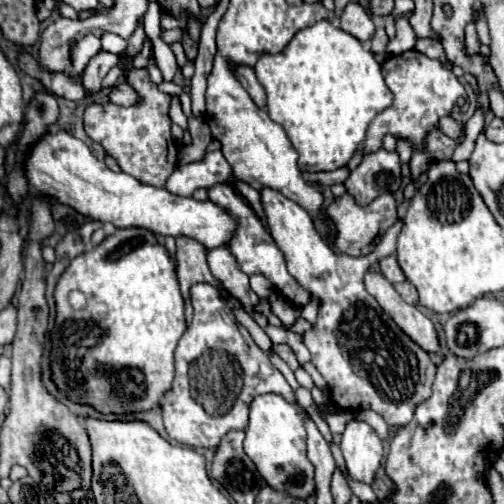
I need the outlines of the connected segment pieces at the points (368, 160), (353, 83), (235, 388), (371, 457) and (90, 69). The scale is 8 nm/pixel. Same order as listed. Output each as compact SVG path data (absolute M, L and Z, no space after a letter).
M378 149L364 155L362 163L350 173L344 185L360 205L368 205L372 199L382 195L382 191L396 193L402 187L398 153Z
M318 21L312 27L300 29L282 53L262 55L254 65L254 71L268 95L268 115L284 127L288 139L298 151L298 165L302 171L334 171L344 167L362 147L368 123L392 105L392 91L386 87L380 63L372 51L330 21Z
M196 283L190 295L194 319L176 347L176 377L172 389L160 399L160 407L172 439L188 447L216 447L226 433L244 431L248 407L256 395L280 393L288 401L296 401L296 397L282 373L236 321L232 309L212 285Z
M352 419L346 423L340 449L346 459L348 475L370 485L384 455L384 447L376 431L366 421Z
M98 51L90 63L84 69L82 75L82 85L88 91L100 91L102 89L102 79L108 75L108 71L116 65L116 55L108 53L108 51Z

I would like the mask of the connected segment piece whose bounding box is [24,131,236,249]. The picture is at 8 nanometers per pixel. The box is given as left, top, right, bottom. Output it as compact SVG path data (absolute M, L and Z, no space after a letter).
M66 131L46 133L28 151L24 175L42 195L74 207L84 217L112 223L116 227L152 229L156 235L186 235L200 241L206 249L224 245L236 231L232 215L224 213L212 201L196 201L192 197L178 197L162 187L138 181L128 173L114 173L104 161L96 159L88 145Z

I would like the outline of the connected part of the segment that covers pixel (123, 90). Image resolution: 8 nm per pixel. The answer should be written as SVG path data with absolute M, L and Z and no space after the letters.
M120 81L120 83L116 83L114 87L108 89L108 99L116 105L134 105L138 101L134 89L124 81Z

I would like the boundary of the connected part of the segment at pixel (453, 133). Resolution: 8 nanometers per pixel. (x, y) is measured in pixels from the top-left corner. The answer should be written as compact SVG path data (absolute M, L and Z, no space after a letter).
M442 117L442 119L440 119L440 129L442 129L448 137L452 137L452 139L460 139L460 137L464 135L466 125L460 123L460 121L456 121L456 119L452 119L452 117Z

